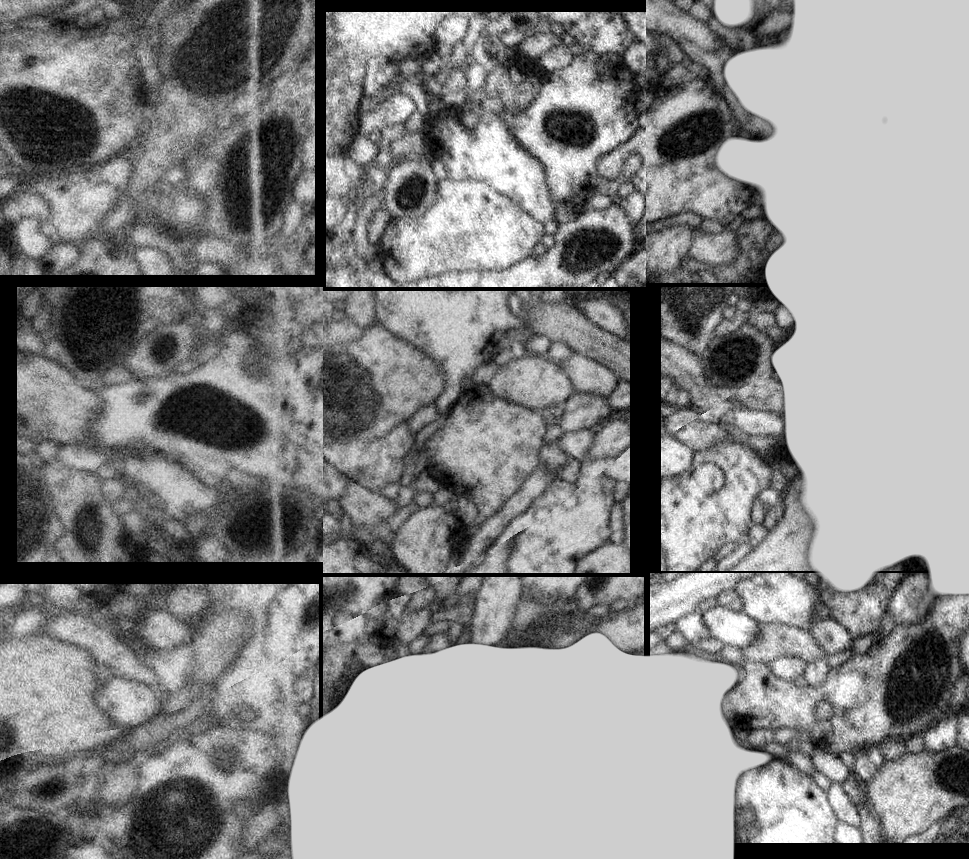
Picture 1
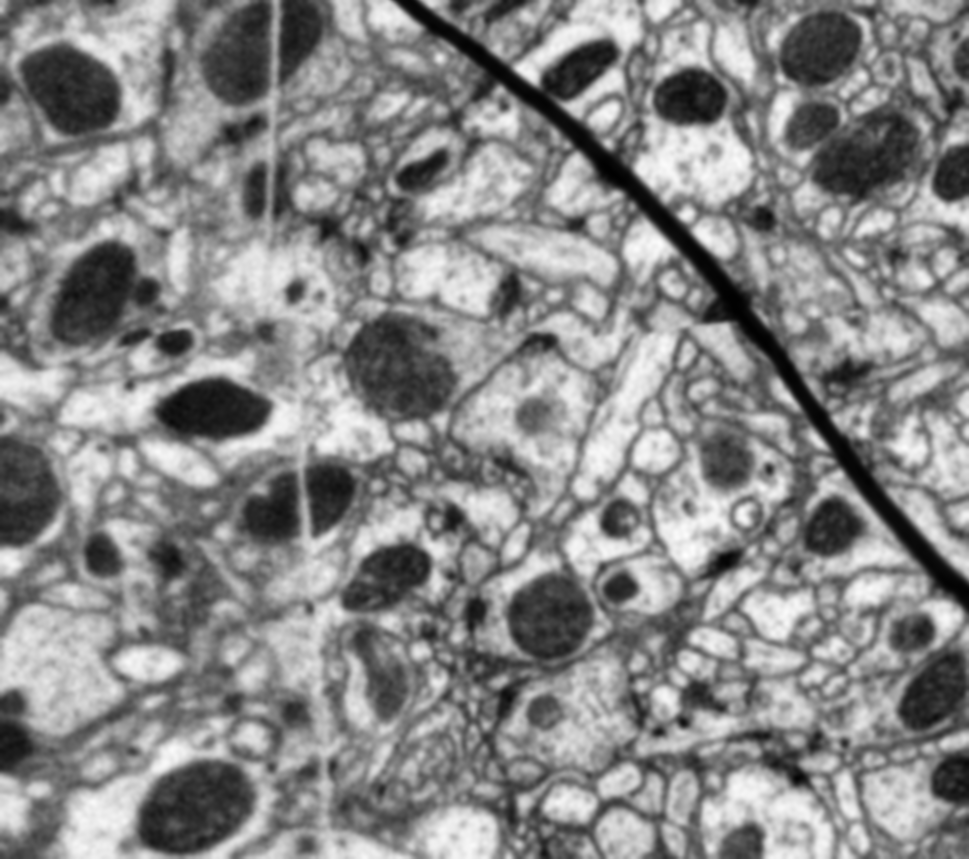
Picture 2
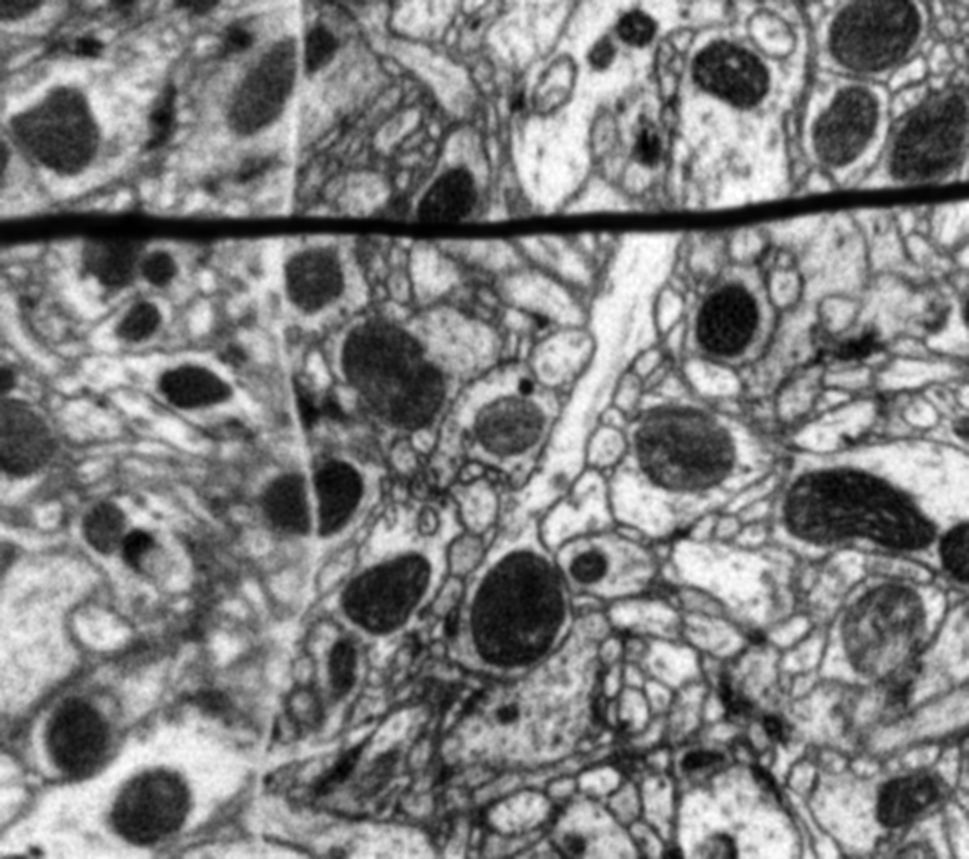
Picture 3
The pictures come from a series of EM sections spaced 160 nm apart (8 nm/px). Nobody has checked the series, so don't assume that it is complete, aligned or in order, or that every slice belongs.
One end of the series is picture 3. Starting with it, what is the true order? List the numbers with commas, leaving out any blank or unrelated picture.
3, 2, 1

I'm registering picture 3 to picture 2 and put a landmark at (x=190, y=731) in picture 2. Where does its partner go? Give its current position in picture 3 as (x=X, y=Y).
(x=150, y=724)

